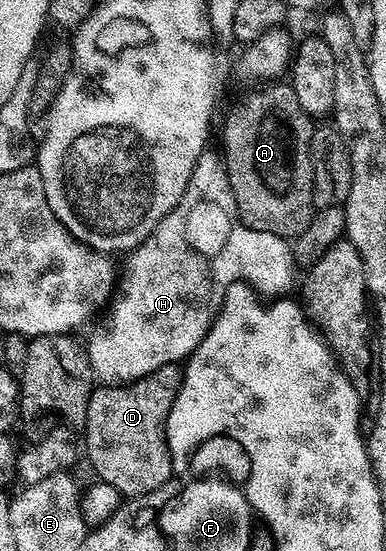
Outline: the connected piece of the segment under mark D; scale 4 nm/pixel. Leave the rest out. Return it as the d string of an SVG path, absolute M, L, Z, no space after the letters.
M164 364L164 368L156 368L156 372L152 372L143 378L137 378L134 382L125 384L102 384L99 385L93 392L90 393L88 400L88 416L84 433L86 433L86 446L84 442L84 454L90 457L90 466L98 473L96 476L98 482L107 482L112 488L116 488L116 492L123 499L126 498L142 498L145 494L154 494L166 481L169 480L170 474L175 473L174 465L170 463L170 449L166 443L166 421L168 420L168 412L172 412L172 404L174 398L178 395L178 389L182 383L183 367L178 364Z

